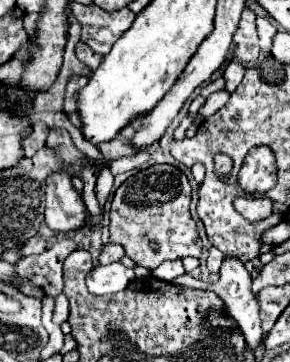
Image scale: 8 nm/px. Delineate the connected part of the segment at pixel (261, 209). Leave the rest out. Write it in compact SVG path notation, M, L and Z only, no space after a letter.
M236 197L234 209L246 219L246 221L262 221L272 215L272 199L270 197L256 197L256 199L246 199L246 197Z

